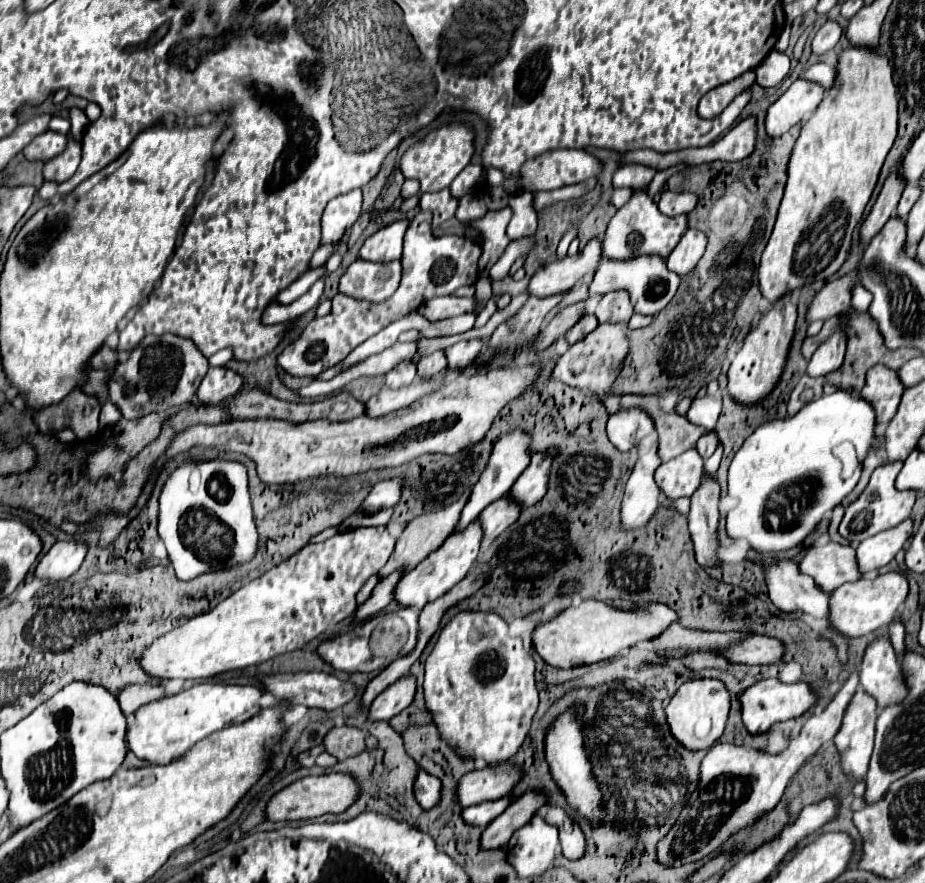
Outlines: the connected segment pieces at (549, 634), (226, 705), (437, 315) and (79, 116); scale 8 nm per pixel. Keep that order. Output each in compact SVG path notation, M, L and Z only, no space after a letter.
M586 600L580 606L562 610L556 620L542 624L534 632L534 648L540 656L544 656L546 664L556 668L588 666L610 660L624 648L630 648L638 642L658 638L658 634L666 632L666 628L674 622L678 622L676 612L660 602L648 602L642 610L620 610L606 602Z
M196 684L182 694L140 706L134 712L134 724L126 730L126 744L140 760L150 764L168 764L212 732L252 718L260 712L260 696L262 690L258 686Z
M442 296L426 300L418 312L428 320L444 320L456 314L468 314L474 312L474 298L454 298L454 296Z
M72 108L70 110L70 134L74 134L74 140L80 142L82 140L82 134L84 134L84 128L88 124L88 118L82 110L78 108Z

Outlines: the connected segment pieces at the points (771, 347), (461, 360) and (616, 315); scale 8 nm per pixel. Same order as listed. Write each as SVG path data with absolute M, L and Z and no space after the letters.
M784 296L774 304L774 308L766 316L760 318L758 326L746 336L742 350L736 354L728 370L728 394L740 406L752 406L762 402L778 386L794 338L794 324L796 324L796 304L792 296Z
M466 340L466 342L458 342L450 348L446 348L444 354L446 354L446 360L450 366L466 368L466 366L470 366L470 362L474 362L474 358L480 354L480 350L484 350L482 340Z
M626 290L604 294L596 308L596 318L600 324L602 322L628 322L632 314L634 314L634 308L628 302Z

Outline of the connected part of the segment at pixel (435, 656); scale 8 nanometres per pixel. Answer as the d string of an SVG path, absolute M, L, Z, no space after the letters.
M460 612L440 632L440 638L426 660L424 700L438 726L438 734L456 752L458 758L496 764L510 760L524 744L532 718L538 710L538 690L534 682L536 662L524 650L520 638L512 638L508 624L492 612Z

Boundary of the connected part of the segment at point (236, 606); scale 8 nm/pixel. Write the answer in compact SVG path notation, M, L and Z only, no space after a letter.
M386 526L378 528L356 528L342 534L336 534L320 544L308 544L292 558L284 560L276 568L268 570L260 578L242 586L230 594L224 602L212 610L194 616L186 624L166 632L156 638L140 656L140 666L146 674L160 680L194 680L194 678L212 678L226 670L238 670L252 664L266 662L274 656L292 652L302 644L314 640L328 626L338 624L356 610L356 594L362 584L388 562L396 540L388 534Z

